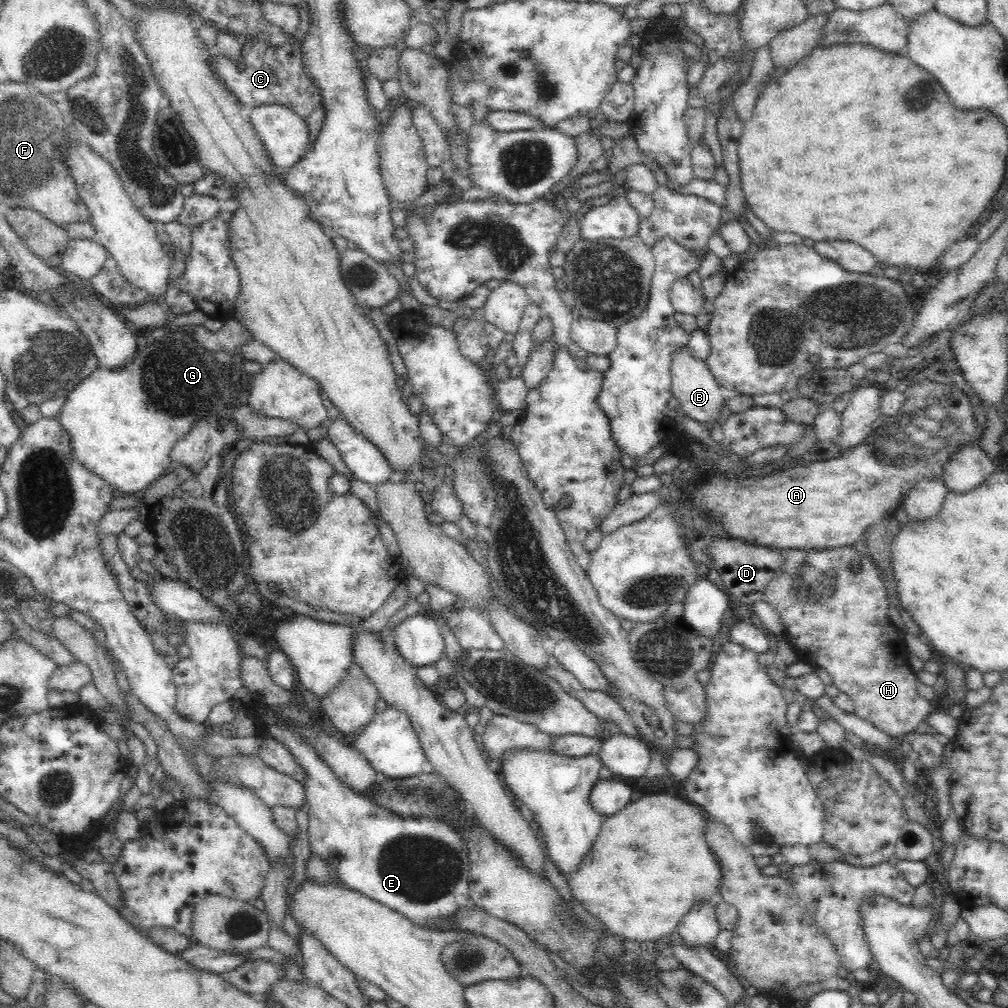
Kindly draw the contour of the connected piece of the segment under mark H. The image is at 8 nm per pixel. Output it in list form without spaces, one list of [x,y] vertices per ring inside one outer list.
[[[852,546],[837,549],[785,549],[782,572],[768,583],[763,601],[779,612],[785,624],[784,638],[791,644],[799,661],[828,673],[832,684],[852,699],[855,713],[890,737],[913,732],[932,712],[930,701],[916,691],[915,672],[908,662],[902,631],[888,618],[888,601],[878,568],[869,556],[860,555]]]

